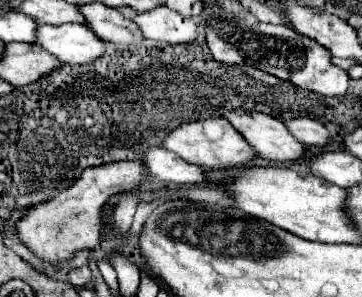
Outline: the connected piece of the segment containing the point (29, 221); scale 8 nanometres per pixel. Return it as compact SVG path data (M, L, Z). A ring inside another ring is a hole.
M141 160L85 168L81 178L75 180L69 190L43 204L35 204L33 208L29 208L29 212L17 224L21 242L47 262L65 262L83 248L93 250L101 242L103 210L109 198L115 194L133 192L145 180L147 174L149 172L145 172L145 164L141 164Z

